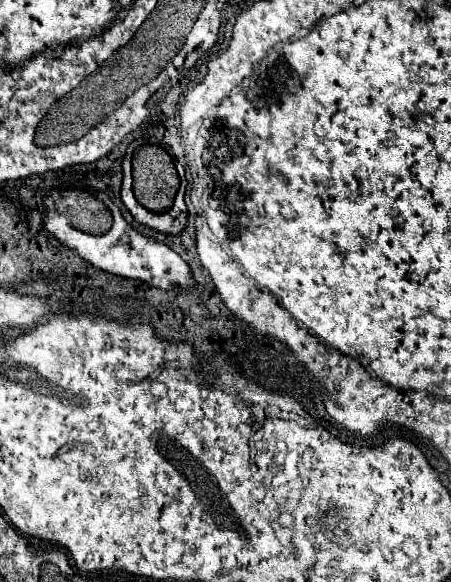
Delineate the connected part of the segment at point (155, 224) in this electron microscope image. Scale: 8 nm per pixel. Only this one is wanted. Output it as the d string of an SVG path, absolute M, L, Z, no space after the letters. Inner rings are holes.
M121 192L121 198L123 198L127 210L133 214L133 218L139 224L149 226L149 228L153 228L157 232L163 232L163 234L181 234L187 226L187 206L183 202L183 196L181 198L179 196L181 194L177 192L171 210L159 214L159 212L149 212L137 200L135 200L135 204L129 204L129 192Z

